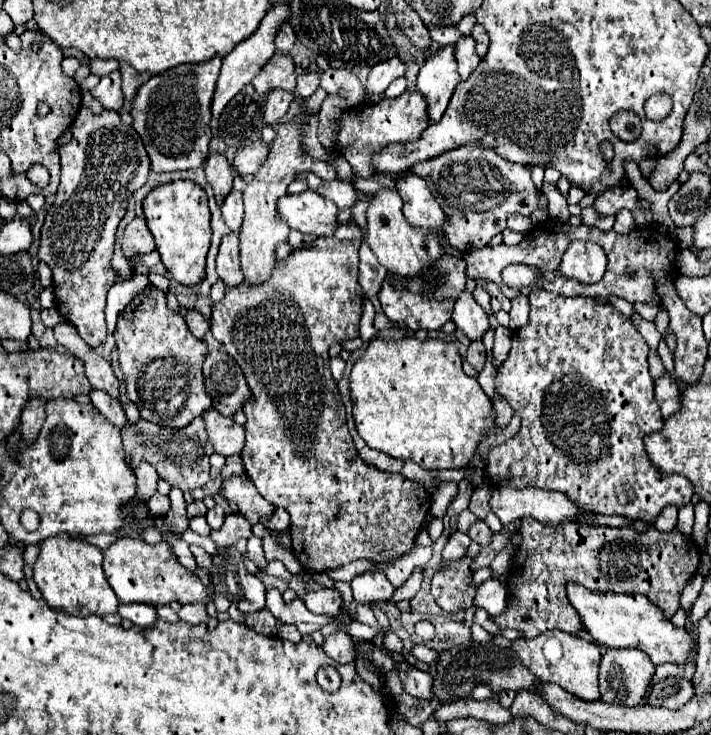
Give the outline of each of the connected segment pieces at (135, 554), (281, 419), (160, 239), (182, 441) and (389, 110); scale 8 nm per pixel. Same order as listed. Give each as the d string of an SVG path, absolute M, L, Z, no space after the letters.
M126 536L126 538L118 538L110 548L102 550L102 554L104 554L106 578L120 602L142 602L152 606L164 606L170 602L208 604L212 598L208 586L202 584L200 576L184 568L174 556L174 552L170 550L168 542L164 540L152 546L142 538Z
M350 220L348 224L338 224L334 236L330 238L316 238L312 248L304 246L300 250L292 250L292 254L284 260L276 262L276 268L272 270L272 276L268 282L260 284L260 286L246 286L246 284L238 284L236 288L226 288L226 296L222 298L222 302L214 304L212 308L212 320L210 320L210 330L214 334L214 338L224 346L224 350L236 360L236 364L242 368L244 378L248 382L250 388L250 396L242 410L248 418L246 422L246 446L240 452L242 454L242 462L244 462L244 472L248 474L248 478L254 482L254 486L258 488L258 492L274 506L282 506L284 510L288 510L290 514L290 538L292 538L292 552L294 556L300 560L300 564L304 566L304 570L310 572L328 572L332 568L340 568L348 562L366 558L372 562L388 562L394 560L402 554L406 554L410 548L414 548L414 540L430 512L430 494L426 492L426 488L420 482L408 480L400 474L392 474L392 472L384 472L378 470L376 466L368 466L360 456L358 450L354 448L352 436L348 432L346 426L346 412L344 412L344 404L340 400L338 388L336 388L336 380L330 374L330 366L328 366L328 348L334 342L344 342L344 340L352 340L358 336L358 322L362 316L362 300L364 294L360 290L358 284L358 248L362 242L362 228Z
M176 180L170 184L162 184L144 198L144 216L168 274L184 286L200 284L206 276L206 254L212 238L212 214L208 210L206 192L192 180Z
M196 418L192 420L190 426L186 428L164 428L148 420L138 420L134 424L124 424L122 428L122 444L126 452L126 462L130 468L138 468L138 464L148 462L156 468L158 476L170 486L180 488L184 492L190 492L194 488L202 488L208 482L208 458L214 452L214 448L208 442L206 430L204 430L204 420Z
M406 90L398 98L384 98L378 104L360 104L348 108L340 116L340 130L336 132L336 150L348 160L358 178L368 178L378 170L372 164L372 158L382 152L388 144L412 142L420 138L420 132L428 126L426 100L418 90Z

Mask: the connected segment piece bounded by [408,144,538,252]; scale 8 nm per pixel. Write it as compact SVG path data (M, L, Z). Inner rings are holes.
M478 144L446 152L436 160L412 166L408 172L418 174L428 182L430 190L436 190L436 200L444 212L448 212L450 220L450 226L446 228L448 242L460 252L472 252L474 248L490 244L496 234L506 230L508 214L530 216L538 208L530 170L500 158L496 152L480 148Z

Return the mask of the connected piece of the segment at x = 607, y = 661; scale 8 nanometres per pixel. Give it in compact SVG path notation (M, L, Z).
M602 648L600 694L608 704L642 704L648 684L654 676L654 664L640 650Z

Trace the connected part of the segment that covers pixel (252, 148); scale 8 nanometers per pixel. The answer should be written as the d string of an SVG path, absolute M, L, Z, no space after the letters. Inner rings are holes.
M264 142L246 144L244 148L240 148L240 150L236 152L232 168L234 168L240 176L256 174L258 168L264 164L266 156L268 156L268 146L266 146Z

